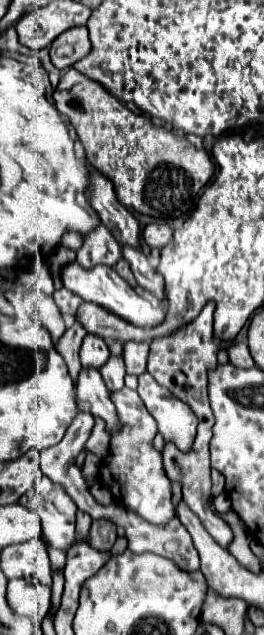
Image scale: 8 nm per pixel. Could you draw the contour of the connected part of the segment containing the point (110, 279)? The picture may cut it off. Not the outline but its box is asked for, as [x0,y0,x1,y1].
[61,262,165,328]

